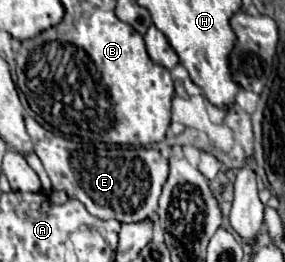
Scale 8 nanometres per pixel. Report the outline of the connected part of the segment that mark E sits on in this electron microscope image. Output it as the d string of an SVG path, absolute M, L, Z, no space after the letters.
M26 116L26 128L34 142L34 152L42 160L52 182L52 190L62 190L86 206L100 220L118 220L134 224L148 220L158 210L160 190L168 178L168 160L154 148L114 148L114 158L100 156L90 144L78 144L56 136L42 128L34 118Z

